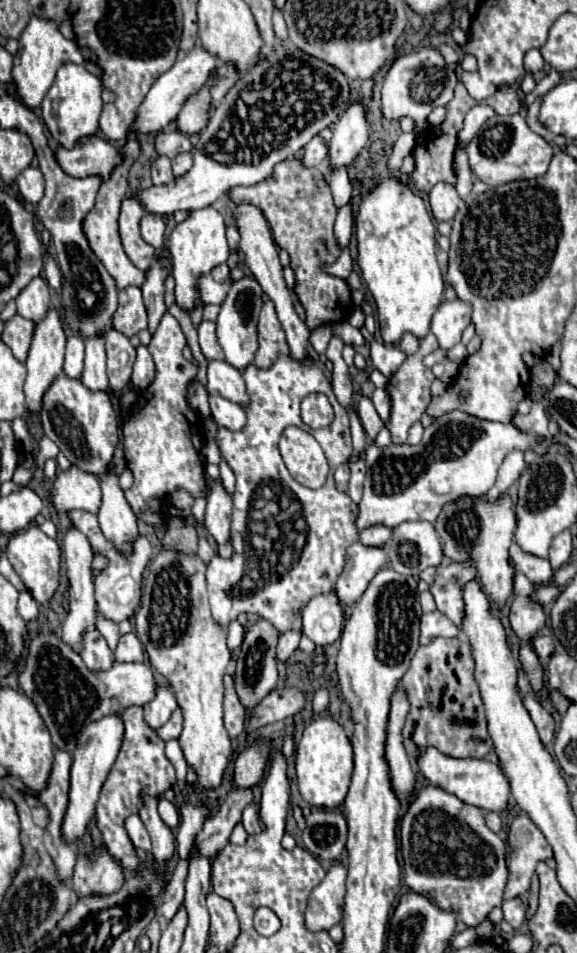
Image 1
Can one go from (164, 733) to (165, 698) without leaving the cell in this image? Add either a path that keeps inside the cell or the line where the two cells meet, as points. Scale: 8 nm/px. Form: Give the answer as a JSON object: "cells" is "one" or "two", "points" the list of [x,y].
{"cells":"two","points":[[156,731],[158,730],[158,728],[164,726],[166,722],[168,722],[170,716],[172,716],[172,714],[176,711],[176,708],[179,707]]}

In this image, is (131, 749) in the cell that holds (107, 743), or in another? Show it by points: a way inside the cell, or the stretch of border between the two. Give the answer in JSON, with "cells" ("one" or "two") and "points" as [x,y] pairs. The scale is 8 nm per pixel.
{"cells":"two","points":[[93,822],[93,813],[95,812],[102,786],[121,748],[124,723],[120,715]]}

